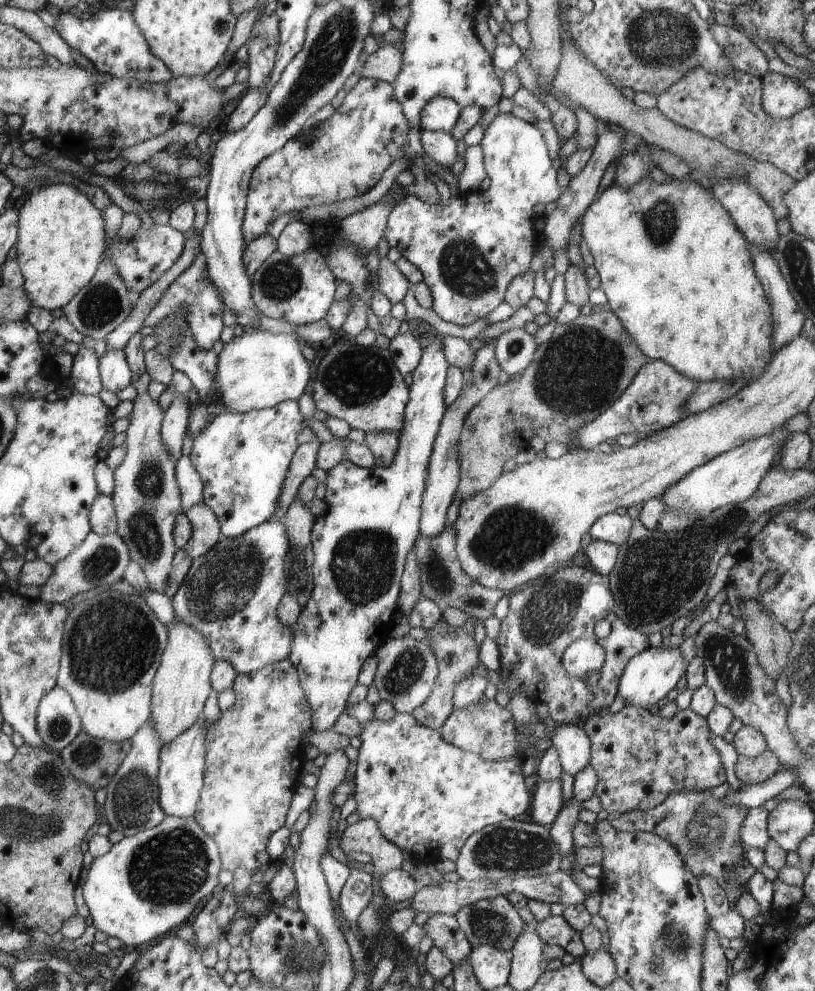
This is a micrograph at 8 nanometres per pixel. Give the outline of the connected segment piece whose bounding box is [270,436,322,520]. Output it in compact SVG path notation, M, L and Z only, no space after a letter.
M316 436L315 439L307 444L302 444L297 449L296 454L293 456L292 468L285 482L285 492L279 501L278 512L274 512L274 516L270 516L270 520L283 519L290 504L294 502L302 482L308 476L311 476L312 471L317 468L316 460L318 460L318 450L320 450L321 444L322 440Z

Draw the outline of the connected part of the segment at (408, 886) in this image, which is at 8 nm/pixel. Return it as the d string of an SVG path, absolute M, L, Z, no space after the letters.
M402 868L390 870L376 878L382 894L392 902L410 900L420 888L416 880Z

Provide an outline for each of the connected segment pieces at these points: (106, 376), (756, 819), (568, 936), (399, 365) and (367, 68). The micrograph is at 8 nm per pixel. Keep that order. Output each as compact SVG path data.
M110 348L99 360L99 374L102 386L114 394L132 383L133 374L130 371L124 350Z
M754 807L749 810L746 820L742 822L740 837L743 846L747 848L758 848L764 850L770 842L768 835L769 812L763 807Z
M548 916L537 922L536 932L545 945L557 945L567 953L568 959L584 957L586 950L580 937L580 932L570 927L562 916Z
M408 331L405 334L398 334L390 340L389 352L394 367L404 377L412 374L418 367L422 357L422 346L414 333Z
M401 42L396 44L388 44L374 54L368 56L362 72L361 78L374 78L374 80L382 80L387 84L393 84L396 81L398 72L402 69L403 51Z

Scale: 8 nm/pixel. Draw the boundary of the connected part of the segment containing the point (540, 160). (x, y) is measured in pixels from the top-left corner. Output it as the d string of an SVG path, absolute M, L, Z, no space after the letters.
M500 112L486 128L484 138L479 145L482 146L487 175L493 177L495 180L488 191L483 192L479 190L476 192L466 192L466 195L461 194L457 197L451 197L448 204L430 205L416 196L415 187L413 185L406 186L403 188L402 200L400 200L400 202L395 205L394 210L392 210L383 234L383 237L388 240L390 247L400 251L402 255L401 258L406 258L408 262L414 264L414 266L422 272L422 276L424 276L423 282L430 288L430 292L432 292L432 310L440 316L442 320L460 326L468 326L478 321L481 317L488 316L488 314L493 312L500 304L505 303L505 293L507 292L510 282L512 282L516 276L530 270L532 259L534 255L536 256L537 254L536 248L534 247L534 236L536 236L536 232L534 232L534 213L546 204L556 202L563 194L562 188L560 184L558 184L556 168L552 166L552 160L550 160L548 148L544 142L542 132L540 132L536 126L530 124L530 122L525 122L520 118L516 118L512 113L502 114L502 112Z

